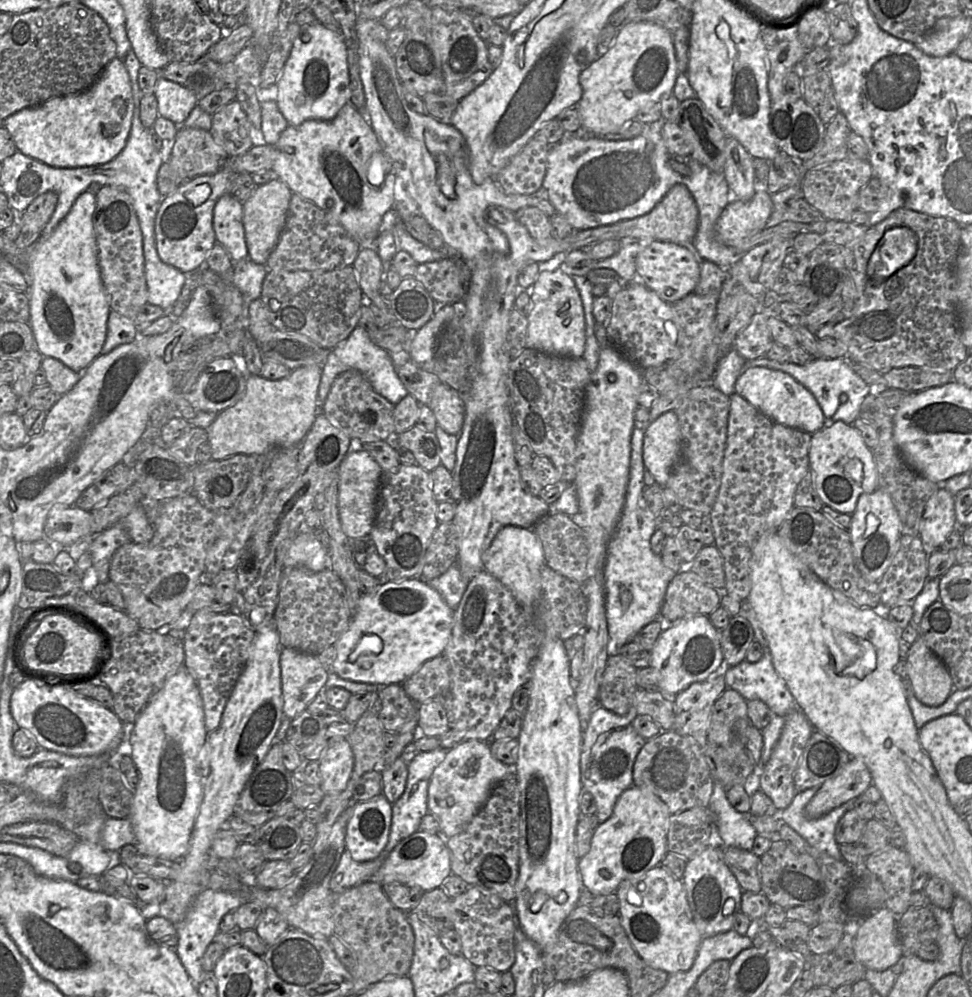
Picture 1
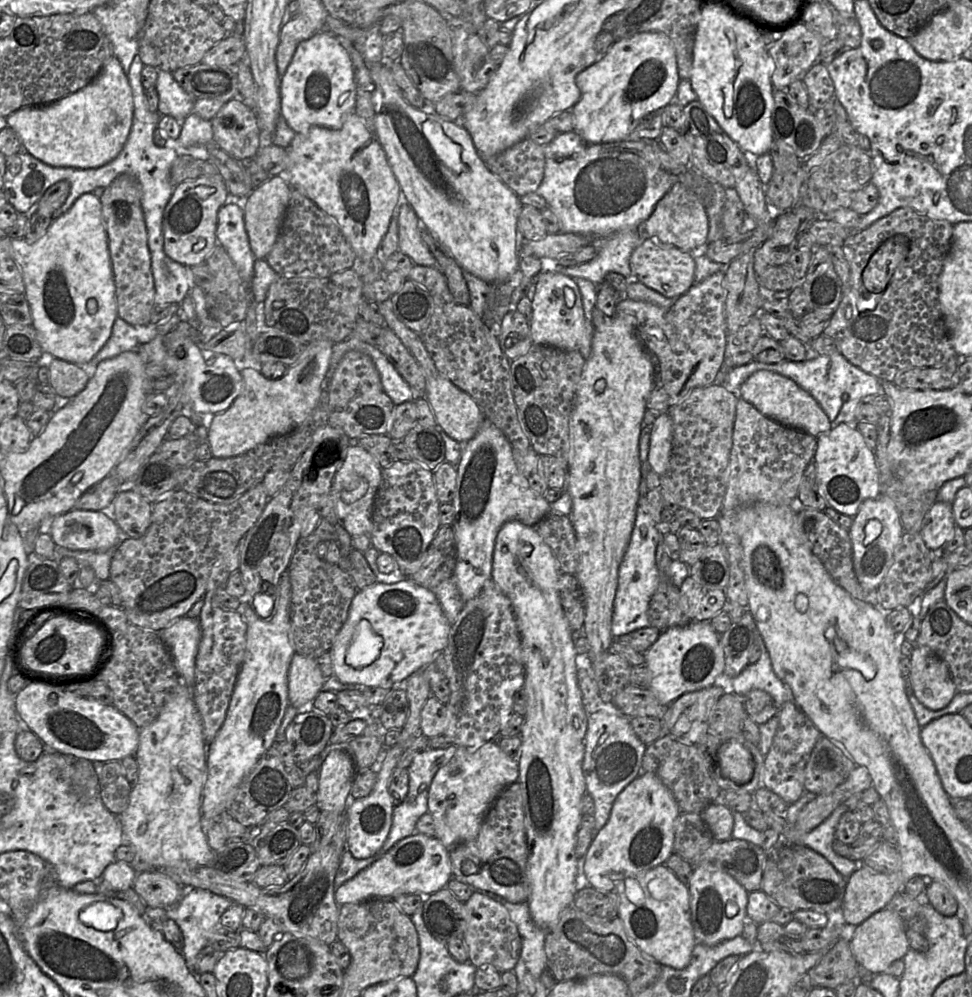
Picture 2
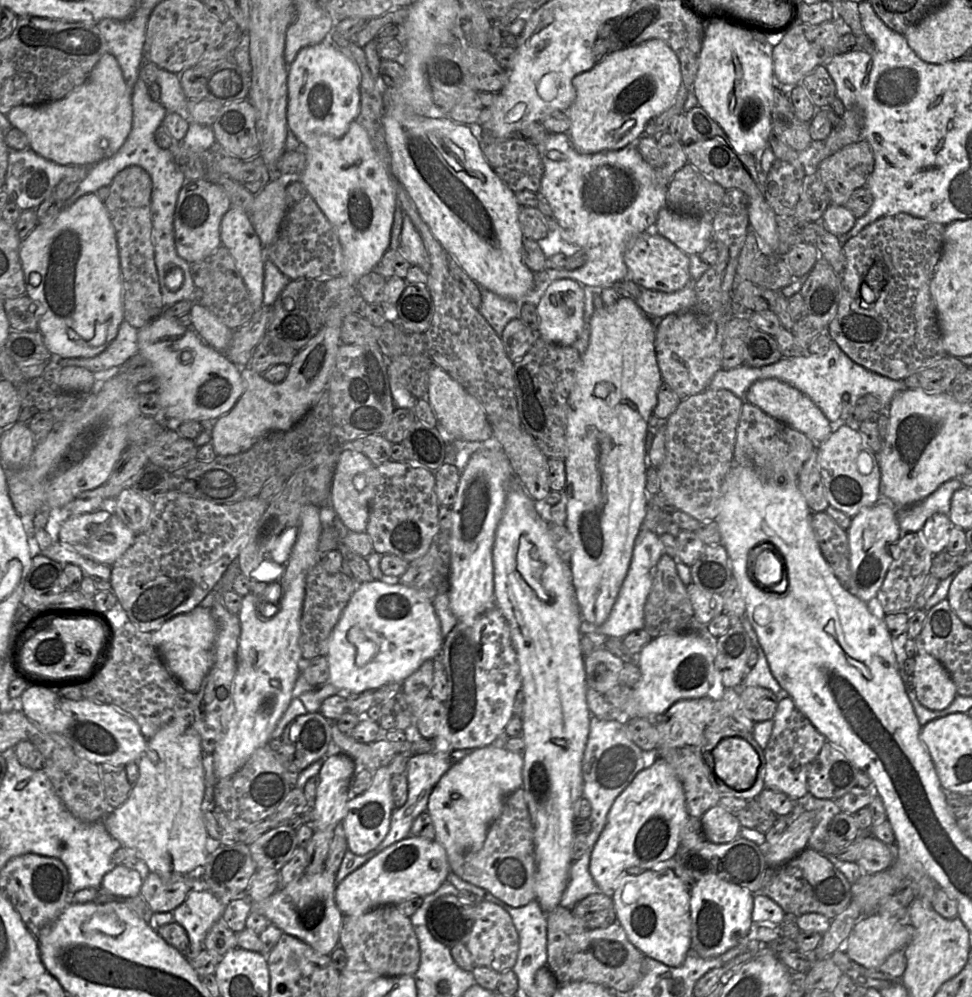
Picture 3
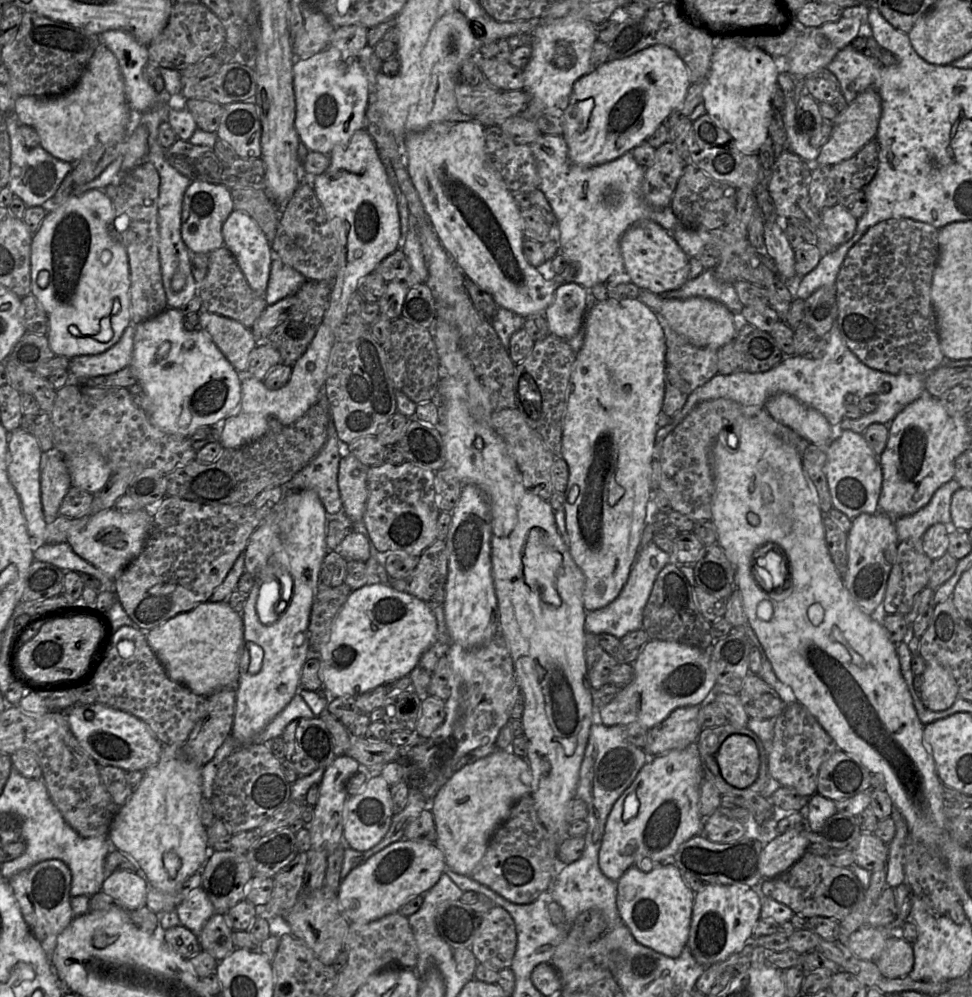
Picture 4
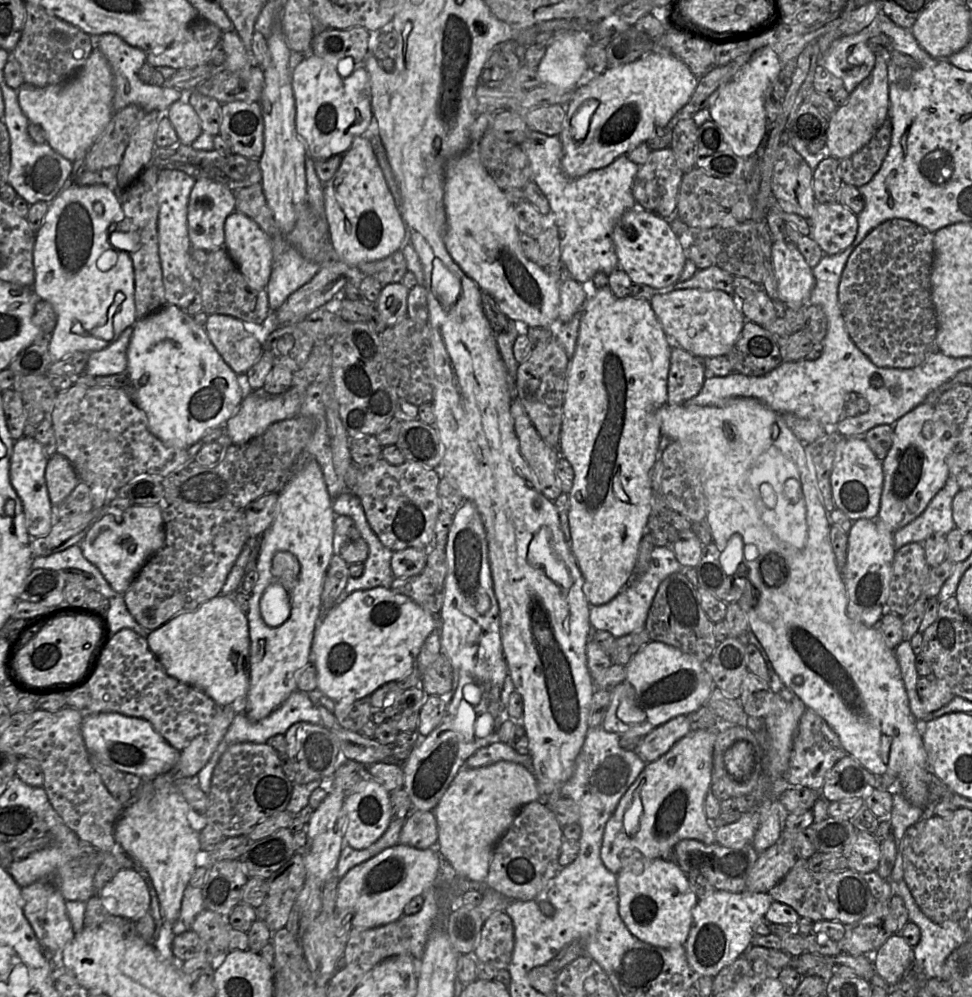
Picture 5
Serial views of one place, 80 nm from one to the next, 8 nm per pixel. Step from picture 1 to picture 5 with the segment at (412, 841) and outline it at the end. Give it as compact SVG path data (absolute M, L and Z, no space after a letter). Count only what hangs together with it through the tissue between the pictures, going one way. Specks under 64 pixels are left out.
M397 844L395 846L389 847L380 852L379 854L377 854L376 856L368 859L367 861L353 867L346 873L346 875L343 878L339 880L336 900L337 914L339 917L342 917L344 921L351 922L353 928L374 928L397 921L404 915L403 912L404 907L414 897L422 895L423 893L430 890L440 882L440 868L441 868L441 856L436 848L417 849L403 844Z

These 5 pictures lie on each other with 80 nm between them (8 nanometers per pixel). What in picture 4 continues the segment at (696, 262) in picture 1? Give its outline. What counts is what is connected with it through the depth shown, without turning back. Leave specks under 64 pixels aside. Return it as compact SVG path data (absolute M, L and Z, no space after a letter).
M644 220L630 227L620 239L620 250L630 282L640 289L662 294L677 290L689 280L688 256L660 224Z

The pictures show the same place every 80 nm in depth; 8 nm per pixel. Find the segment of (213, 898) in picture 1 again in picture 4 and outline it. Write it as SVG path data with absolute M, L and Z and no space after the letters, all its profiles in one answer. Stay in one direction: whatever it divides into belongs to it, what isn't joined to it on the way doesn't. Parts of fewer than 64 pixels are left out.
M200 886L192 890L175 909L182 926L199 937L205 923L216 911L206 892Z

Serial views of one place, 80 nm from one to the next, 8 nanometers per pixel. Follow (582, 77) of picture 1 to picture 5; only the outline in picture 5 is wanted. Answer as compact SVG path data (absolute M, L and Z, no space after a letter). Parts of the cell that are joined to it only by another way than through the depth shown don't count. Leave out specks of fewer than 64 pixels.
M650 52L621 66L607 68L595 78L586 78L574 90L566 105L566 115L559 137L562 142L562 168L567 176L579 178L590 171L604 168L618 157L646 143L658 129L665 128L670 119L692 97L699 78L678 57L671 53Z

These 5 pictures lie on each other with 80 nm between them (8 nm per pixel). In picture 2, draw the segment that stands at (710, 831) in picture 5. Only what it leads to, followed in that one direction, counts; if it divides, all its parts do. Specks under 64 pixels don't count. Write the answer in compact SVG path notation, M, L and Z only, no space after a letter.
M642 772L617 796L608 822L593 837L582 861L588 885L598 891L616 892L623 879L665 863L674 852L675 821L680 814L672 792L661 779Z

